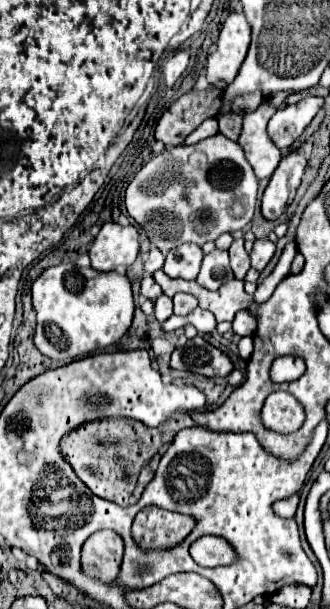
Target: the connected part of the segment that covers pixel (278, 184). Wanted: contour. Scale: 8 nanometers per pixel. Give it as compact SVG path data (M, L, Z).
M297 152L287 154L279 162L261 198L261 214L265 220L277 220L293 202L305 166L307 160L303 158L303 154Z

